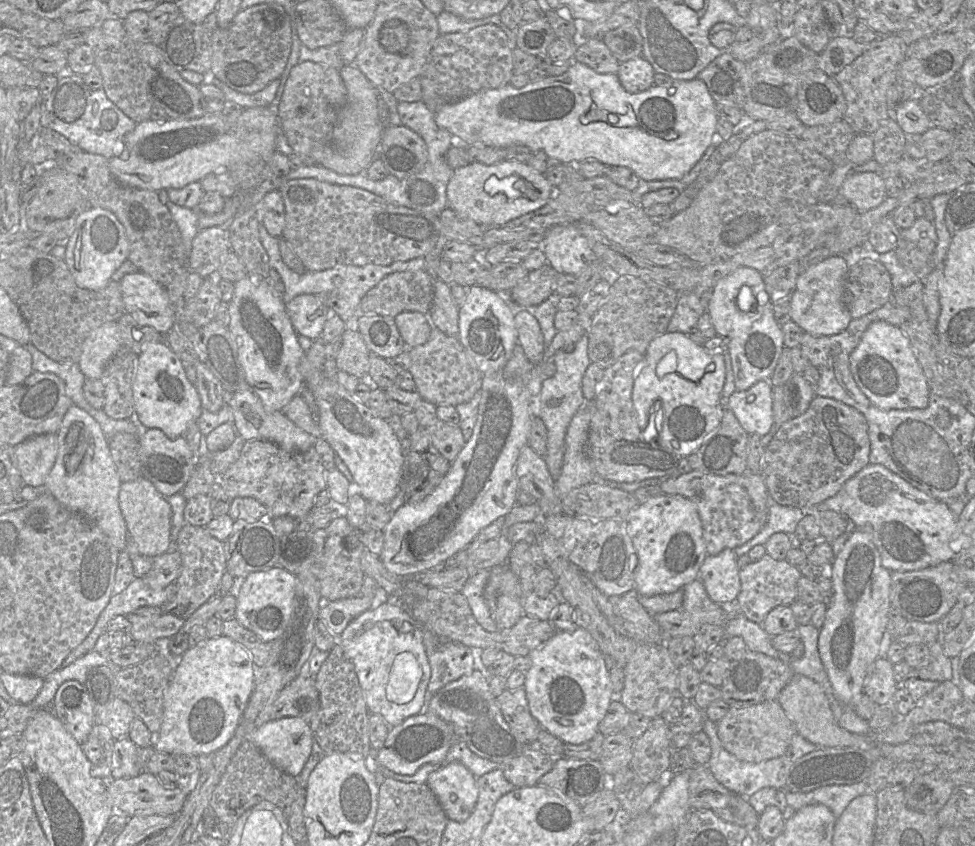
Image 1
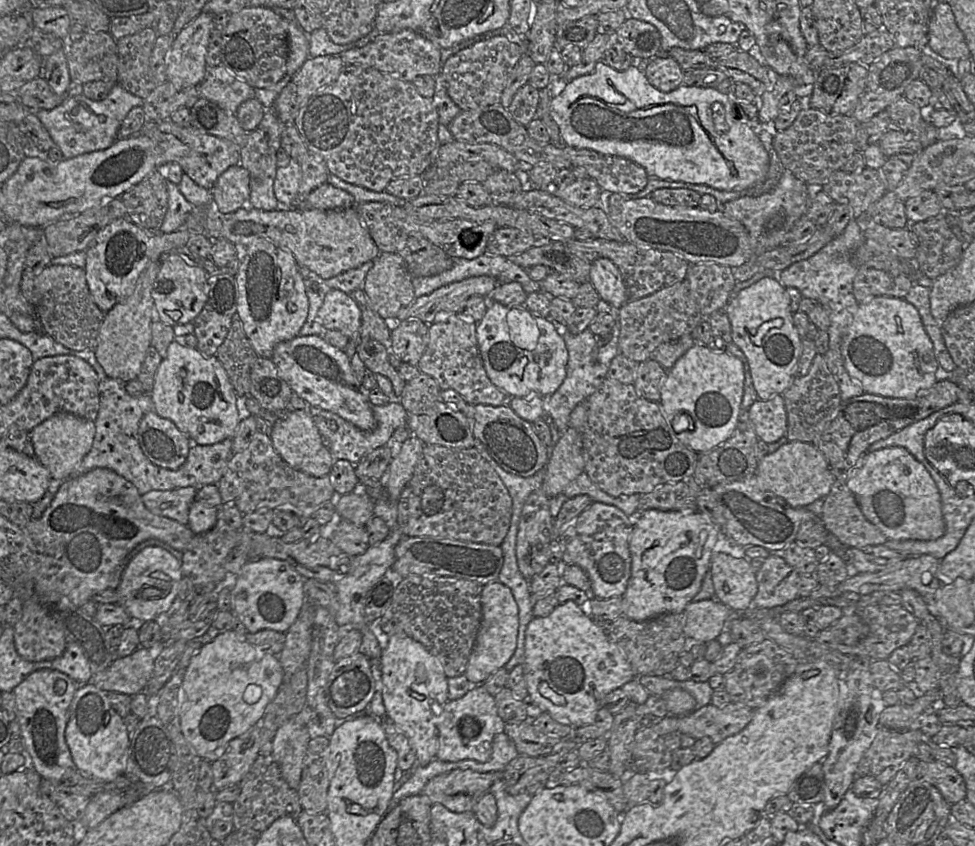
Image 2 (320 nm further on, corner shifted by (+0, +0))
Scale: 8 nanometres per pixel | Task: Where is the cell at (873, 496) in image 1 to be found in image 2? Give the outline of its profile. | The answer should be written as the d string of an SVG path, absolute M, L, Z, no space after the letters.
M902 446L867 451L850 471L846 485L866 519L888 540L932 541L946 531L935 481L925 466Z

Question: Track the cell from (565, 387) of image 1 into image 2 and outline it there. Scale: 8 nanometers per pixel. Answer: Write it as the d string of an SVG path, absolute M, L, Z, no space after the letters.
M553 321L557 332L563 337L568 351L566 377L561 386L551 395L543 397L543 409L551 418L560 434L569 428L569 418L573 409L593 394L601 383L607 378L608 368L614 357L619 354L619 324L616 322L608 344L598 346L596 335L589 329L580 334L571 334L565 325Z

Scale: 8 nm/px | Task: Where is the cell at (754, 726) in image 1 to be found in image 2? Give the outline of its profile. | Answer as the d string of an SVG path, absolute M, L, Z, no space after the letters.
M709 703L678 717L678 730L681 734L691 736L695 740L708 738L717 745L742 731L752 720L753 711L734 703L728 703L721 708Z

